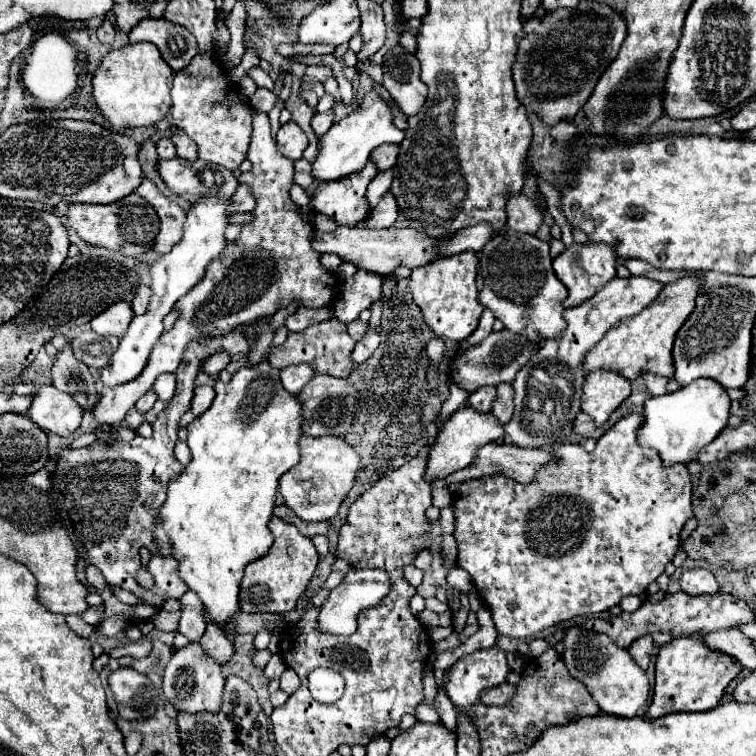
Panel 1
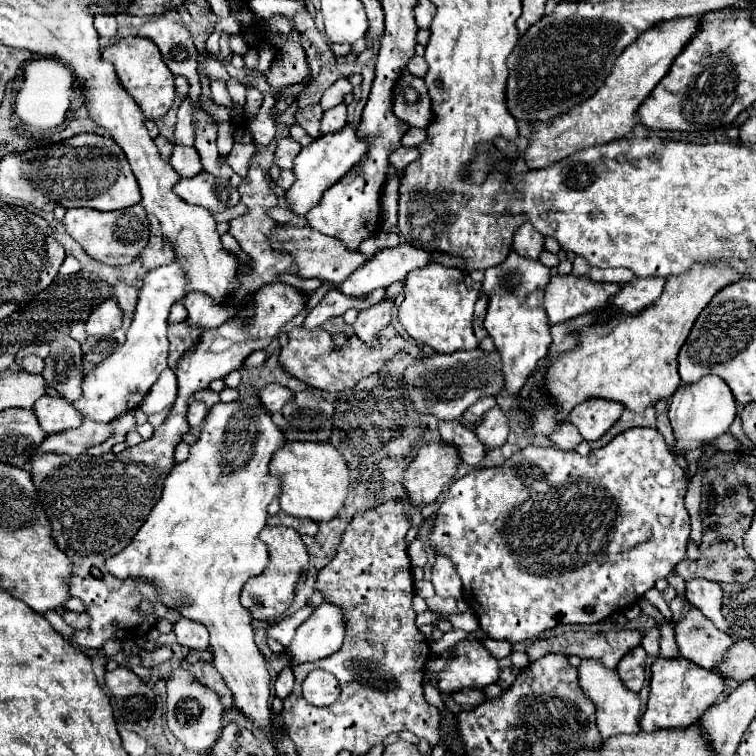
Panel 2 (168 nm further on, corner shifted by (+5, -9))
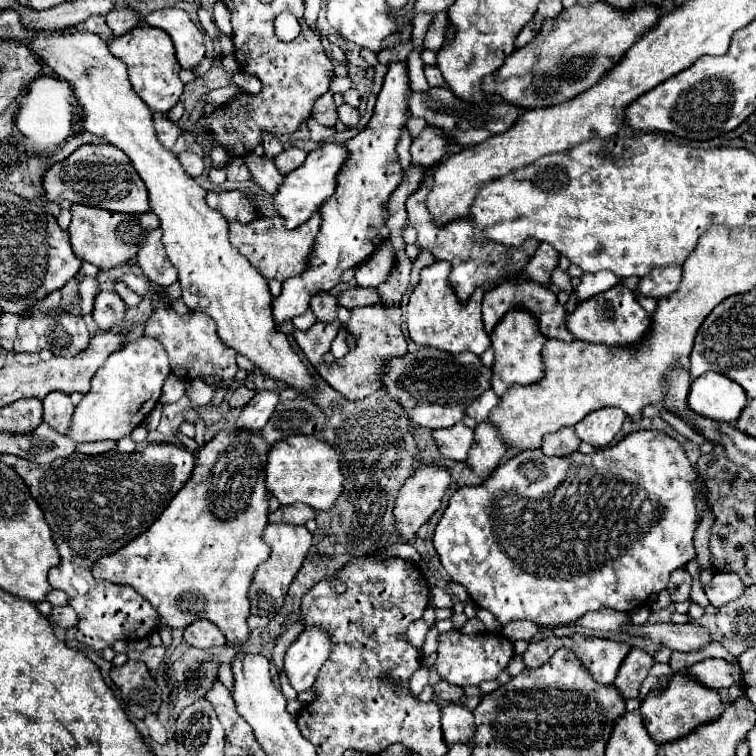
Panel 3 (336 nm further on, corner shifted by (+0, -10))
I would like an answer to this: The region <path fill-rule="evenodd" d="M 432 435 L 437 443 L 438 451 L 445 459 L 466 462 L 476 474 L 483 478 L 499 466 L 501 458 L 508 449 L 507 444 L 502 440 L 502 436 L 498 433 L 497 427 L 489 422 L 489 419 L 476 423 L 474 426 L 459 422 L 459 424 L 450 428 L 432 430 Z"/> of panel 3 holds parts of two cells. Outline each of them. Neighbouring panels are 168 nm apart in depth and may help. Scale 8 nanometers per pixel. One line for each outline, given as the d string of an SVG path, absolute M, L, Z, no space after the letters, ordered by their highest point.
M489 419L474 424L473 429L474 442L469 449L466 464L484 478L499 466L508 447L498 433L497 427L489 422Z
M459 422L450 428L432 430L432 435L445 459L466 462L474 442L473 426Z

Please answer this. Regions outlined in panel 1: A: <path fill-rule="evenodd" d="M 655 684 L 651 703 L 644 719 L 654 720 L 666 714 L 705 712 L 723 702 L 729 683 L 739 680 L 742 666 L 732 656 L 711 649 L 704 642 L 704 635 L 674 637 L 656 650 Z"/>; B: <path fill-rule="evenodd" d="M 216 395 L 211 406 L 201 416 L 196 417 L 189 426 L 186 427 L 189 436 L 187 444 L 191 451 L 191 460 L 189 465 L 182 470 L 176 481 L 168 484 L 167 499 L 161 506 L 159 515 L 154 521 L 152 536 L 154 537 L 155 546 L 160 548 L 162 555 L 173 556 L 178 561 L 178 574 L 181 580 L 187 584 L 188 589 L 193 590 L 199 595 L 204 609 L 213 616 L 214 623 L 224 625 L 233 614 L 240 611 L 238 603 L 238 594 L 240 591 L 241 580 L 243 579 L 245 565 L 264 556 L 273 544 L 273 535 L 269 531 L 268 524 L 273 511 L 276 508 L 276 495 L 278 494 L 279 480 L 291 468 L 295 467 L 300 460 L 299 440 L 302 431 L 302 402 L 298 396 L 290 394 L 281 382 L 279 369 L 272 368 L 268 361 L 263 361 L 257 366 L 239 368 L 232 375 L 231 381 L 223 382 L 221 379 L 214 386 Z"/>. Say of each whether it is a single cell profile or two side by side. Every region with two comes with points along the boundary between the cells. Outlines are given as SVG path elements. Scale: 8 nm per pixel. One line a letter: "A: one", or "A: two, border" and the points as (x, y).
A: one
B: one

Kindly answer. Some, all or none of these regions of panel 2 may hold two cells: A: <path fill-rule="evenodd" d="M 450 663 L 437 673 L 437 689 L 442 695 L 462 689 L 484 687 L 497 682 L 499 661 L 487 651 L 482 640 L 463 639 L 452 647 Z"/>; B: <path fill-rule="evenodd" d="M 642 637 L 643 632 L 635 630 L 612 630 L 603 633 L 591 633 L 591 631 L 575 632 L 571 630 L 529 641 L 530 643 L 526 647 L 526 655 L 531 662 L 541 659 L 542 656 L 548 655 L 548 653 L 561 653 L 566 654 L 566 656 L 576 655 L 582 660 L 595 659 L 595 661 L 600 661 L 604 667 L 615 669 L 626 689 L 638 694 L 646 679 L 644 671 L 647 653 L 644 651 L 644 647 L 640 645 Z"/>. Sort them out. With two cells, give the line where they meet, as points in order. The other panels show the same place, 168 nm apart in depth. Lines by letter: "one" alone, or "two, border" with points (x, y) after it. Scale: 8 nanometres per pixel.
A: one
B: two, border (639, 645), (637, 644), (632, 648), (617, 663), (615, 668)

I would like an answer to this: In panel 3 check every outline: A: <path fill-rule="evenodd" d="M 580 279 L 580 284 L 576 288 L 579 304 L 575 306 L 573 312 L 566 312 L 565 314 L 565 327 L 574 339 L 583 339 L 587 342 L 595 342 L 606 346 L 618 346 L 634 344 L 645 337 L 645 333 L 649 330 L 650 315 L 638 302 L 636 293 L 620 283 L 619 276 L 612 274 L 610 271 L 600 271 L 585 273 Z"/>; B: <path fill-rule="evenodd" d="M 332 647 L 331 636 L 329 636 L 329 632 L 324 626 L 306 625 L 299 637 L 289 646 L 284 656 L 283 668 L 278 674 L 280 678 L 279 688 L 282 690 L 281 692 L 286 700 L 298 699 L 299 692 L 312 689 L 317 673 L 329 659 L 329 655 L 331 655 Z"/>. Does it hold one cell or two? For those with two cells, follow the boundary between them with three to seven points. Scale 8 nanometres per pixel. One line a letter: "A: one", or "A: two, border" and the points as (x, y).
A: two, border (619, 283), (599, 292), (579, 301)
B: two, border (282, 668), (288, 677), (289, 683), (298, 692)

